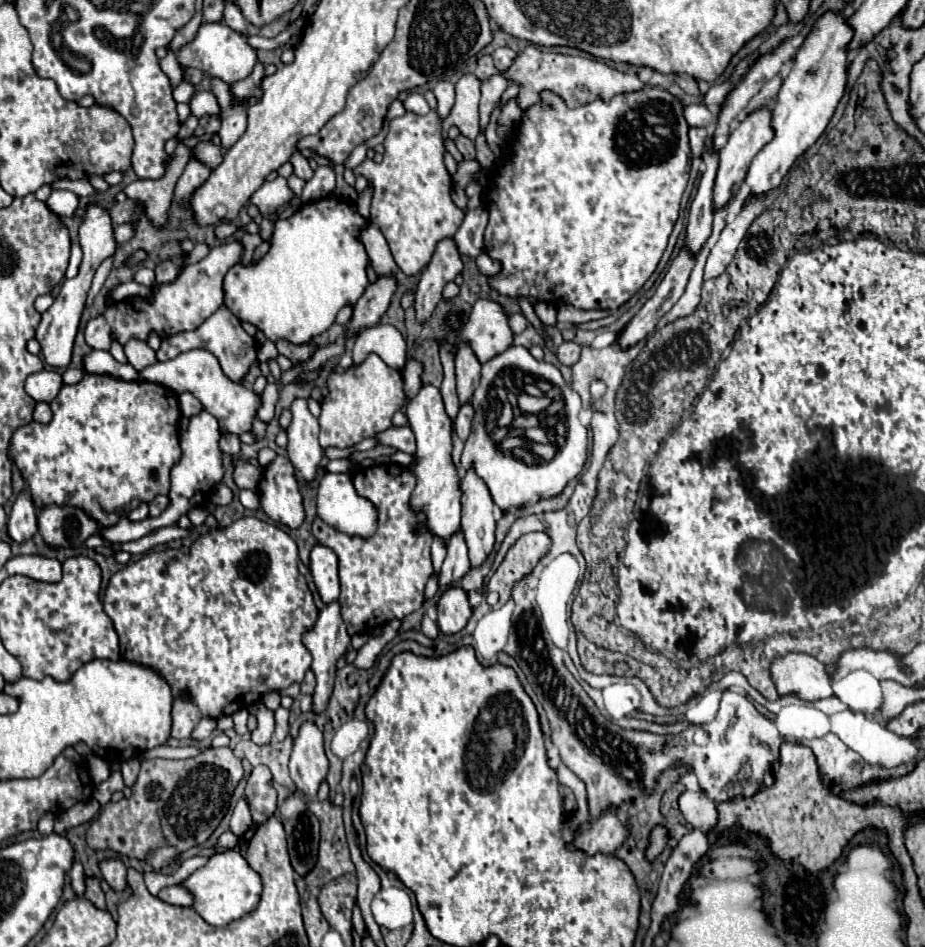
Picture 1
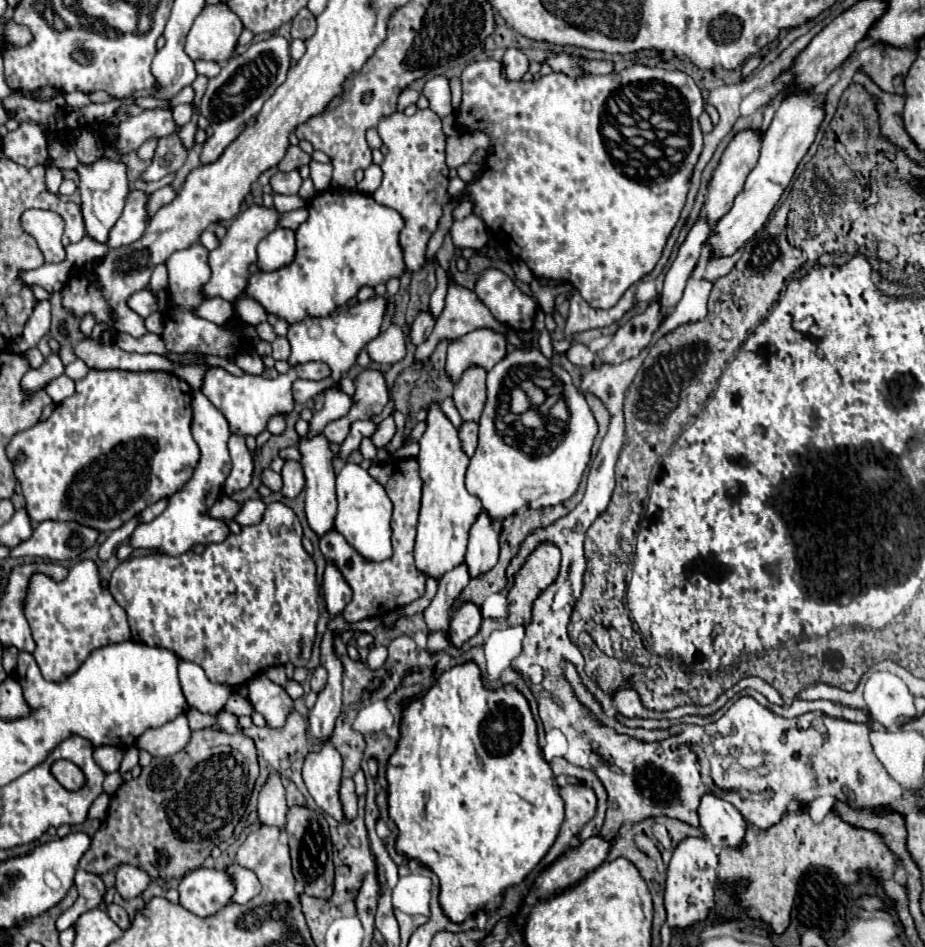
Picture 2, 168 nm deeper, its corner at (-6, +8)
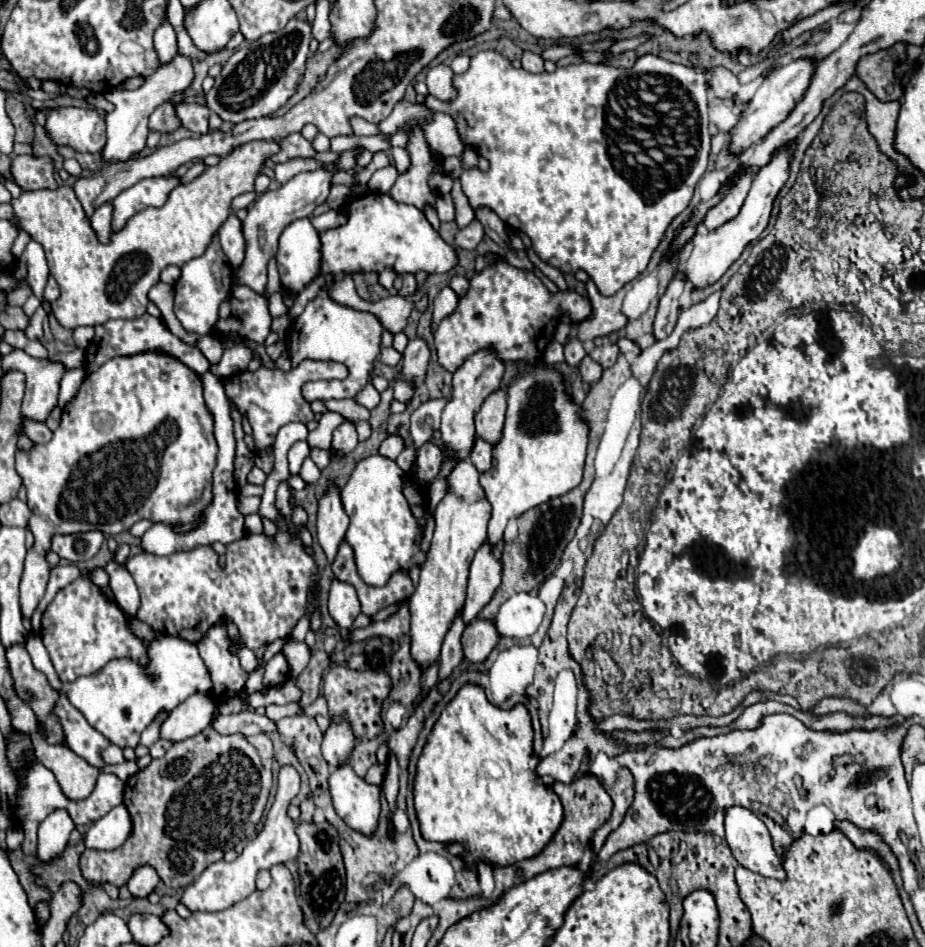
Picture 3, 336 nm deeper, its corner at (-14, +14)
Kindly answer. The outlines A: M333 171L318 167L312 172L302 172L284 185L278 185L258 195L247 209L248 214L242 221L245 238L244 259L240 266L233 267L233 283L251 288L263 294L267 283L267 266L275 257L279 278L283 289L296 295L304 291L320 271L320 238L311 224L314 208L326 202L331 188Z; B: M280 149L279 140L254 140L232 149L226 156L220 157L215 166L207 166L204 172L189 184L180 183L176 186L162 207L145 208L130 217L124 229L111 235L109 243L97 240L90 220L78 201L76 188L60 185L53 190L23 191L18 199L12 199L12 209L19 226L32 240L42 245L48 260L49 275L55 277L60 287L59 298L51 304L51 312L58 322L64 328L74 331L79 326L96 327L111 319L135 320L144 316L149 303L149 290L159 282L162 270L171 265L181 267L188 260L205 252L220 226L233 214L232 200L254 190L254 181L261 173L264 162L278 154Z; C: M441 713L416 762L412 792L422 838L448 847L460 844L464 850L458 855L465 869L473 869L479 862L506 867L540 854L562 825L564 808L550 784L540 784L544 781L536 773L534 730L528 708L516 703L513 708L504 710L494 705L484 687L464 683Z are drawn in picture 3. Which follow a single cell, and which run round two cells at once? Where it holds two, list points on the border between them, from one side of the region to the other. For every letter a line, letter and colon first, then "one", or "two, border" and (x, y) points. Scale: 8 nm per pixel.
A: two, border (308, 218), (294, 219), (279, 233), (275, 256)
B: one
C: one

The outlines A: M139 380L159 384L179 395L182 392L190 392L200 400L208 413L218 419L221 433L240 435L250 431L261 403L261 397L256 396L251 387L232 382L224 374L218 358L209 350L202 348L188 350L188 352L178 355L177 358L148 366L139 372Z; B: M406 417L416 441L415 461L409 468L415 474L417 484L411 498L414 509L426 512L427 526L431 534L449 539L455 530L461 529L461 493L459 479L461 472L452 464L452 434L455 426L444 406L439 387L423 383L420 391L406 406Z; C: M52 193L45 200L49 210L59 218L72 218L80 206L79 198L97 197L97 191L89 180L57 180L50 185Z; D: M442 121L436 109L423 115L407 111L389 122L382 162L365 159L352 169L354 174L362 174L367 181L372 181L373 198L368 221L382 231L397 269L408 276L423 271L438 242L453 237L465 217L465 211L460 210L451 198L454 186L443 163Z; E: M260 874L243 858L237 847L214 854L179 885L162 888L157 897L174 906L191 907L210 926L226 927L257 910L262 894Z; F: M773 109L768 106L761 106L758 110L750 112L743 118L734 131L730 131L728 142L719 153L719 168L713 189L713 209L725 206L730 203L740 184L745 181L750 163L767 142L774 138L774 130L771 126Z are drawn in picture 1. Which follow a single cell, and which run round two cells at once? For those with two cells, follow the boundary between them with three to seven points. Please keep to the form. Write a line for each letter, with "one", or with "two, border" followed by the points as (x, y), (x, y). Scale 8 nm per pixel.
A: one
B: one
C: two, border (53, 190), (58, 188), (69, 189), (79, 197)
D: one
E: two, border (178, 885), (189, 893), (192, 899), (191, 906)
F: one

